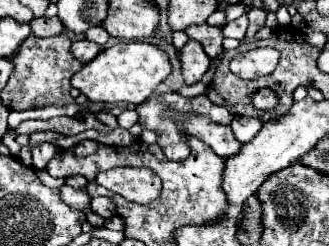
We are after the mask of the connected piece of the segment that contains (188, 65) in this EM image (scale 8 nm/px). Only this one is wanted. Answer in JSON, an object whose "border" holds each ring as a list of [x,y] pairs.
{"border":[[[189,39],[183,49],[179,49],[179,59],[181,59],[181,73],[187,85],[201,81],[211,63],[207,53],[201,49],[201,43],[193,39]]]}

